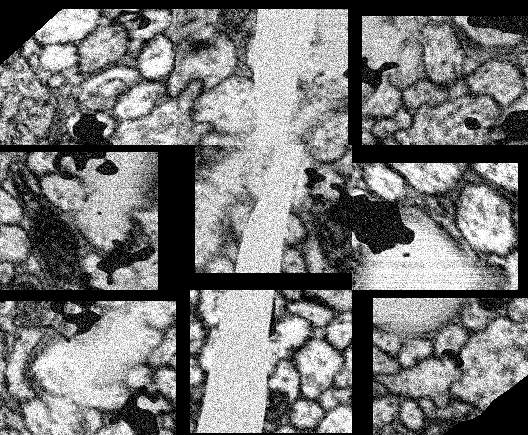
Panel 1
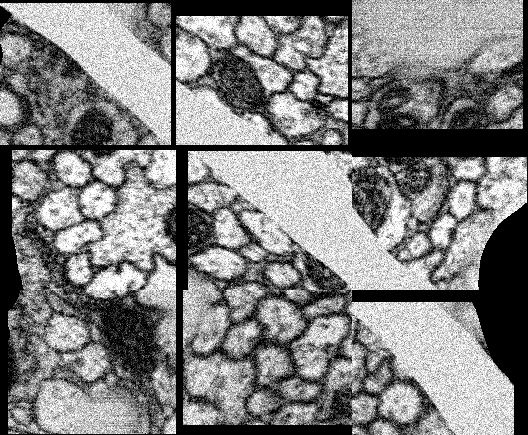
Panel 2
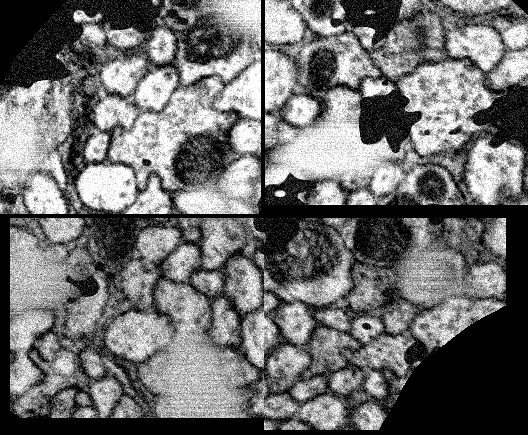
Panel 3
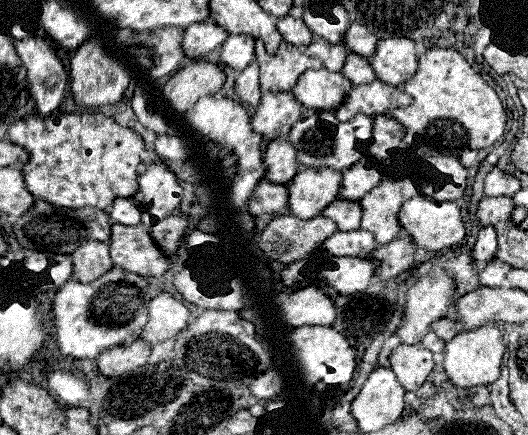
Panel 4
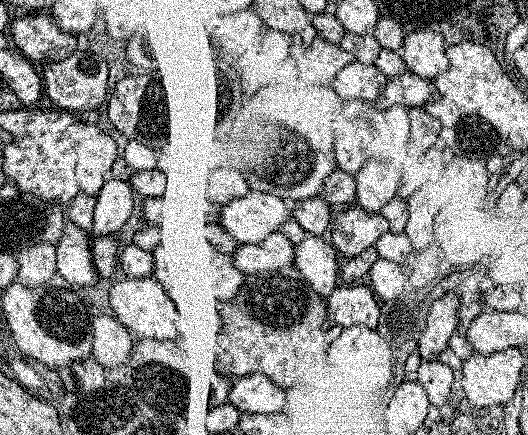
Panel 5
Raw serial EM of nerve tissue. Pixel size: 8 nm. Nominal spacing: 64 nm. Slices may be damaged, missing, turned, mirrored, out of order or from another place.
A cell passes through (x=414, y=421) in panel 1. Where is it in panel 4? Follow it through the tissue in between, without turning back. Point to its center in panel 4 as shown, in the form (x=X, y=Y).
(x=277, y=1)

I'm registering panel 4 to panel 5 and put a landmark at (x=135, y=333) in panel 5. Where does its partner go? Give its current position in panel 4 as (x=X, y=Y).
(x=194, y=308)

